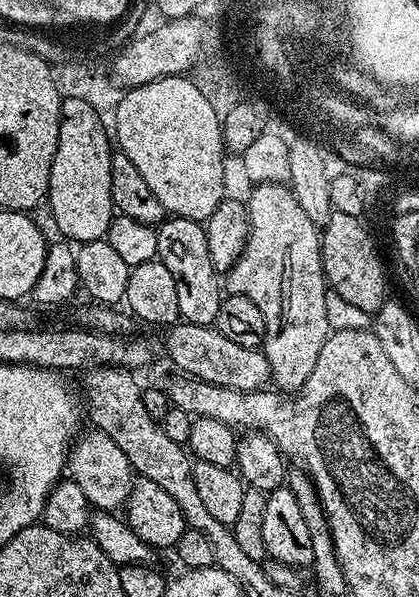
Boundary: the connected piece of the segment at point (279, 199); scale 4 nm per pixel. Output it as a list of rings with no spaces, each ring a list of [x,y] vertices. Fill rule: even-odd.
[[[265,181],[253,189],[256,190],[246,197],[250,223],[248,242],[238,263],[234,263],[226,275],[226,289],[229,294],[237,293],[250,299],[254,307],[262,311],[262,319],[266,319],[262,350],[269,361],[271,384],[277,390],[292,395],[303,387],[306,379],[310,379],[310,371],[314,371],[314,363],[318,363],[318,354],[322,352],[322,343],[326,343],[330,332],[326,319],[326,295],[330,290],[324,280],[320,254],[321,230],[302,211],[300,202],[287,184]]]

